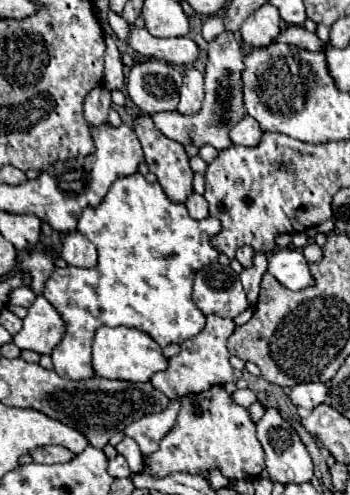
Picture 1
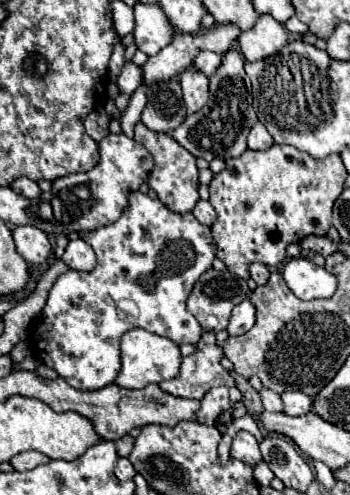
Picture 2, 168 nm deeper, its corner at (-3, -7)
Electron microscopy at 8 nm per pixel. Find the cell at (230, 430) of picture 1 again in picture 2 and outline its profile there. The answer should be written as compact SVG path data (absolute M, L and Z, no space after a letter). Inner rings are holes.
M237 431L231 443L231 457L251 467L257 467L257 463L261 463L261 451L259 451L257 439L247 431Z

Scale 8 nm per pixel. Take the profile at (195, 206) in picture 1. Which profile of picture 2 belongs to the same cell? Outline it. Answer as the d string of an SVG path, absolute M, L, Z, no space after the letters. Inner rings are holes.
M199 201L193 209L193 215L201 225L207 225L207 227L211 227L215 221L215 209L211 207L209 201Z

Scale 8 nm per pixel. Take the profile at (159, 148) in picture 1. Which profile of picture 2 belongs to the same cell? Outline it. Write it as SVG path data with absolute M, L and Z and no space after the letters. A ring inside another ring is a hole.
M141 121L135 125L135 141L141 143L153 155L155 167L149 175L149 187L157 191L159 201L175 213L189 213L199 201L199 193L197 193L199 175L197 175L195 157L185 147L181 147L173 137L169 137L167 133L155 133L147 129Z

